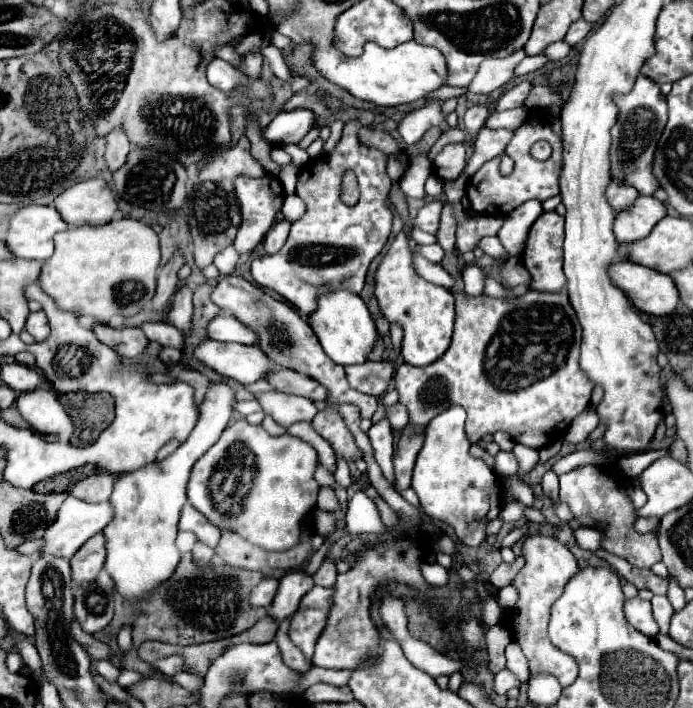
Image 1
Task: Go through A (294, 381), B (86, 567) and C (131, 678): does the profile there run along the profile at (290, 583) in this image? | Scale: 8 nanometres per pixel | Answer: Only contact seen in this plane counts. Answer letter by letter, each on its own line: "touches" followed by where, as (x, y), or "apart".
A: apart
B: apart
C: apart

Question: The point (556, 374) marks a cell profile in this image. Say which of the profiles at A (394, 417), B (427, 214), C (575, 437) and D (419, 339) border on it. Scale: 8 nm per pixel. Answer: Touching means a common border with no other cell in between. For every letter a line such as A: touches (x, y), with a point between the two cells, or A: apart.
A: touches (406, 408)
B: touches (439, 219)
C: touches (573, 420)
D: touches (450, 339)

